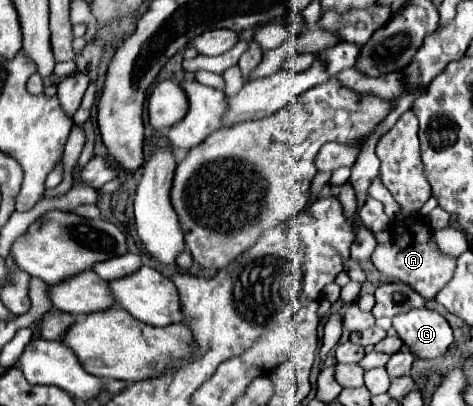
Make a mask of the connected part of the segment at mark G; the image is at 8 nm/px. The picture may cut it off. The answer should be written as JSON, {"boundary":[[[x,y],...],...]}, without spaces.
{"boundary":[[[412,309],[398,315],[394,319],[394,329],[418,359],[436,359],[444,355],[454,339],[448,321],[430,309]]]}

